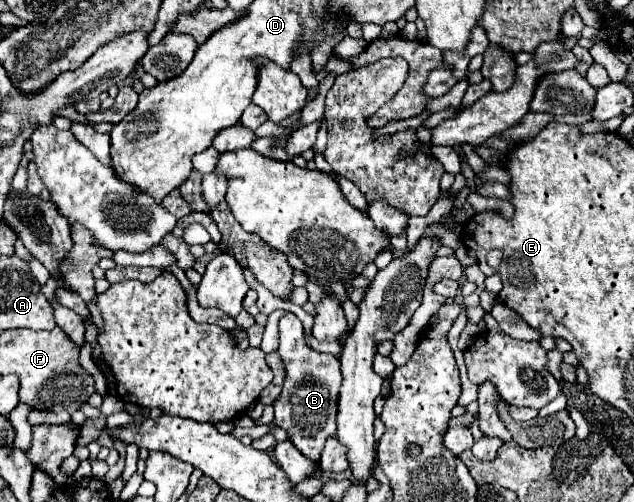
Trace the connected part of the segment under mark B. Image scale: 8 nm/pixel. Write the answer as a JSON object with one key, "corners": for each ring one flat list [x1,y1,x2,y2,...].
{"corners":[[285,312,283,318,279,320,279,348,277,348,277,352,279,352,283,366,285,366,285,380,283,380,281,394,273,404,275,422,277,422,277,426,281,426,289,434,289,440,301,450,303,456,307,456,311,460,319,460,325,440,329,436,333,436,337,430,335,424,337,424,337,396,339,396,339,388,341,388,341,364,333,354,321,354,321,352,315,352,313,348,307,346,305,336,303,336,303,324,291,312]]}

